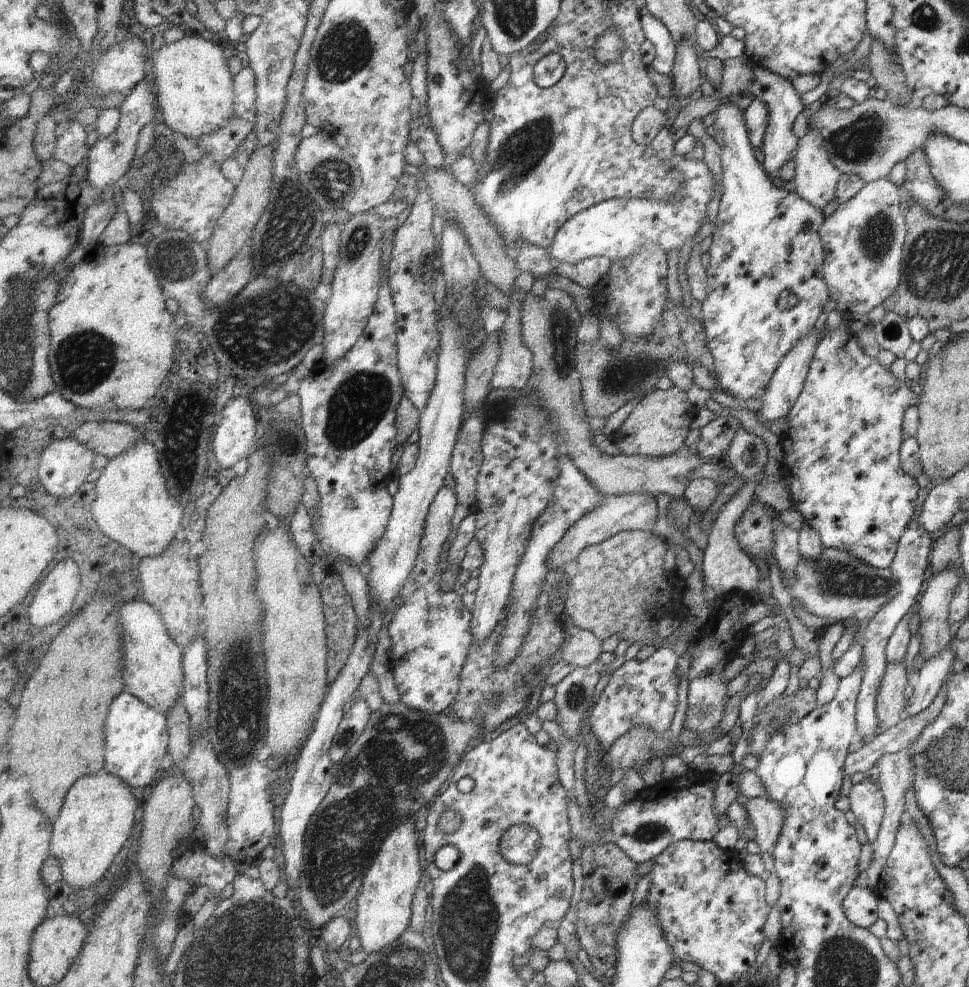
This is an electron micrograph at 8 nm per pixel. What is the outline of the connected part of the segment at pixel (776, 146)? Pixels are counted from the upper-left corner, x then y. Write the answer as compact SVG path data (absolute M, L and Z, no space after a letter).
M757 66L751 67L751 76L751 82L749 82L745 92L753 95L768 110L768 120L760 147L761 152L763 152L763 162L760 166L765 173L771 174L771 172L777 171L787 160L792 159L797 137L791 133L791 128L797 115L804 110L804 106L799 94L792 88L790 82L781 76Z

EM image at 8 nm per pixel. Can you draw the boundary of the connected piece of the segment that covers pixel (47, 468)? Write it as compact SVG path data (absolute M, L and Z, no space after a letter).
M73 436L55 440L41 454L40 481L53 496L69 498L87 483L95 456L87 444Z

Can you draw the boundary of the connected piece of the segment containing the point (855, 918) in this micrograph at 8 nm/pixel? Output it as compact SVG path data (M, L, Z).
M852 887L842 901L842 912L855 927L869 928L877 919L877 896L869 889Z

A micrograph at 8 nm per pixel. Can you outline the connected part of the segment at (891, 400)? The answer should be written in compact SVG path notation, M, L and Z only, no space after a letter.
M835 329L826 336L821 334L819 342L814 348L814 352L809 362L808 372L795 405L789 410L786 417L789 421L789 429L787 432L779 436L781 447L783 450L783 461L780 466L779 477L787 481L787 488L790 493L792 503L791 509L799 512L804 519L806 526L812 527L819 536L823 548L831 548L839 551L845 550L855 559L865 562L868 566L875 569L889 569L893 561L897 540L904 532L906 525L910 522L911 516L914 514L914 500L916 499L918 485L916 480L903 473L898 458L898 449L902 442L902 415L907 406L917 405L917 390L906 388L904 382L900 382L893 378L887 369L883 369L875 359L865 357L858 348L854 338L844 342L841 337L843 332Z

